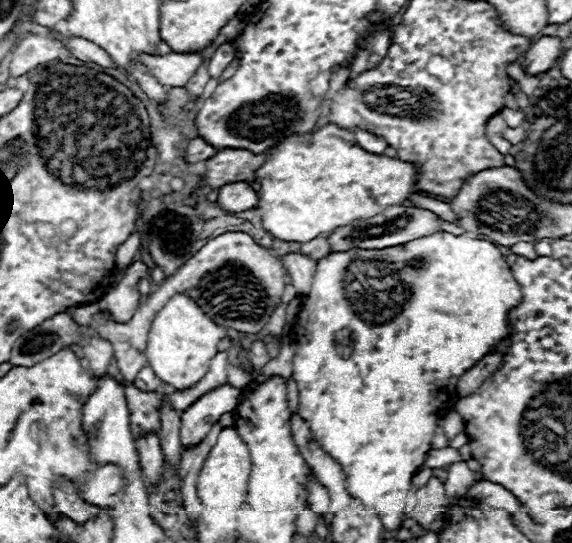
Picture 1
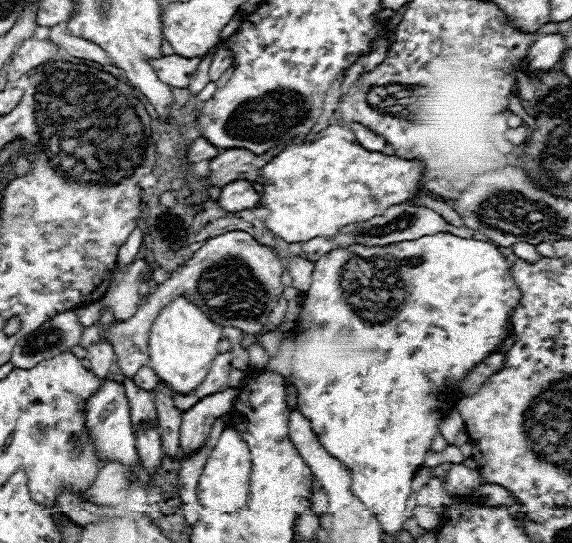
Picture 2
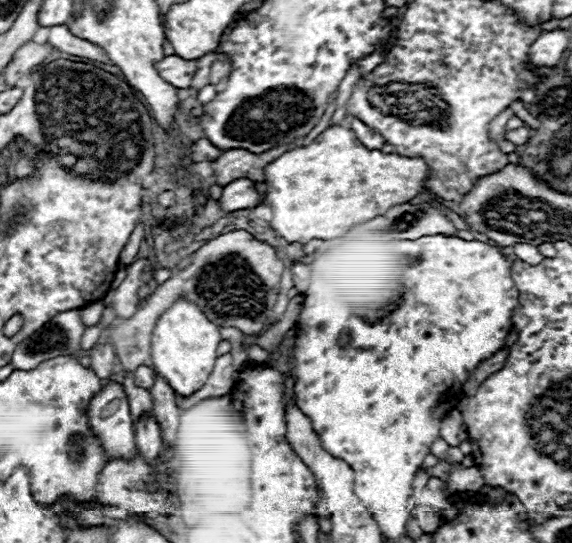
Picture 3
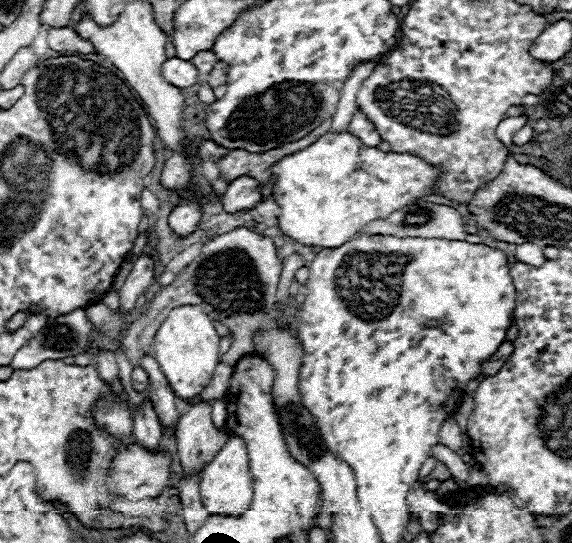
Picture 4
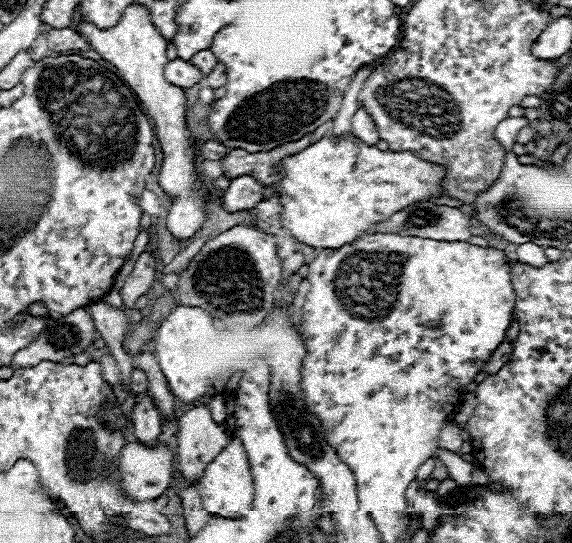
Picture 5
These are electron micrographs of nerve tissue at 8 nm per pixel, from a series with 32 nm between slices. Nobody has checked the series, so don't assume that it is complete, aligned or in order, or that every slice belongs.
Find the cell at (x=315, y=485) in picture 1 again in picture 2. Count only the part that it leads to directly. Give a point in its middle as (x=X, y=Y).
(x=320, y=501)

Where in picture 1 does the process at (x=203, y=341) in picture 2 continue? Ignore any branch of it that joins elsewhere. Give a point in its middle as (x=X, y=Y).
(x=182, y=341)

